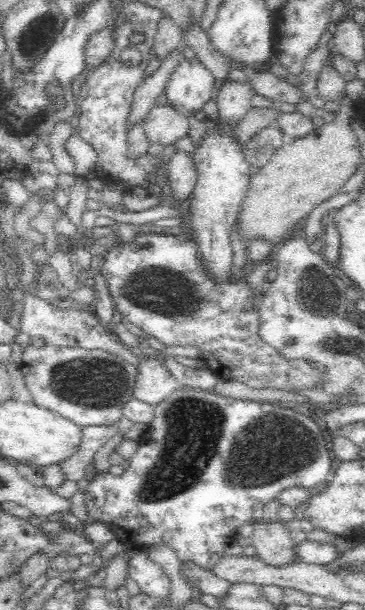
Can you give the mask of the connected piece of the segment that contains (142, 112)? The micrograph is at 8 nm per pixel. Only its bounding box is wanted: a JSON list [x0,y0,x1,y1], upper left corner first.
[125,51,182,133]

